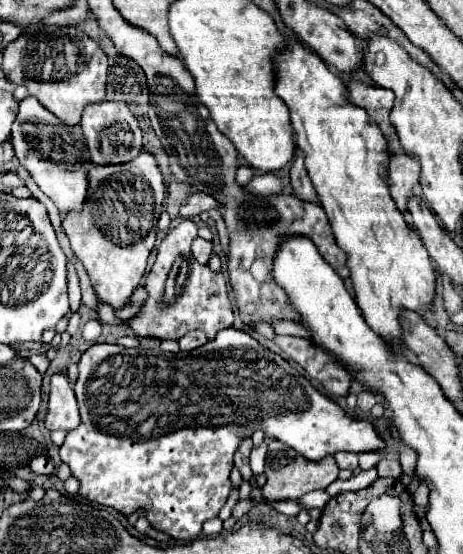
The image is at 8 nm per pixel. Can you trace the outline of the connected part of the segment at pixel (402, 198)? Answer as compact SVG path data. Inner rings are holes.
M398 152L390 160L390 188L392 198L398 204L398 208L408 214L408 200L412 196L412 188L420 180L420 164L412 158L408 158L404 152Z

